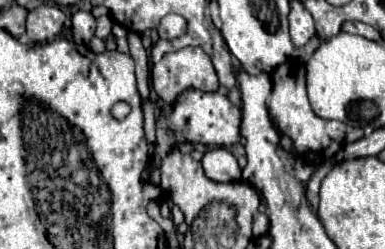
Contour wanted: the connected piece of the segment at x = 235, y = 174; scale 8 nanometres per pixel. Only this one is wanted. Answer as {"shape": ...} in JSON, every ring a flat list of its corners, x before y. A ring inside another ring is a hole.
{"shape":[[225,147,207,151,201,163,203,163,205,175,217,183,231,183,241,179,241,167,237,165,237,159]]}

